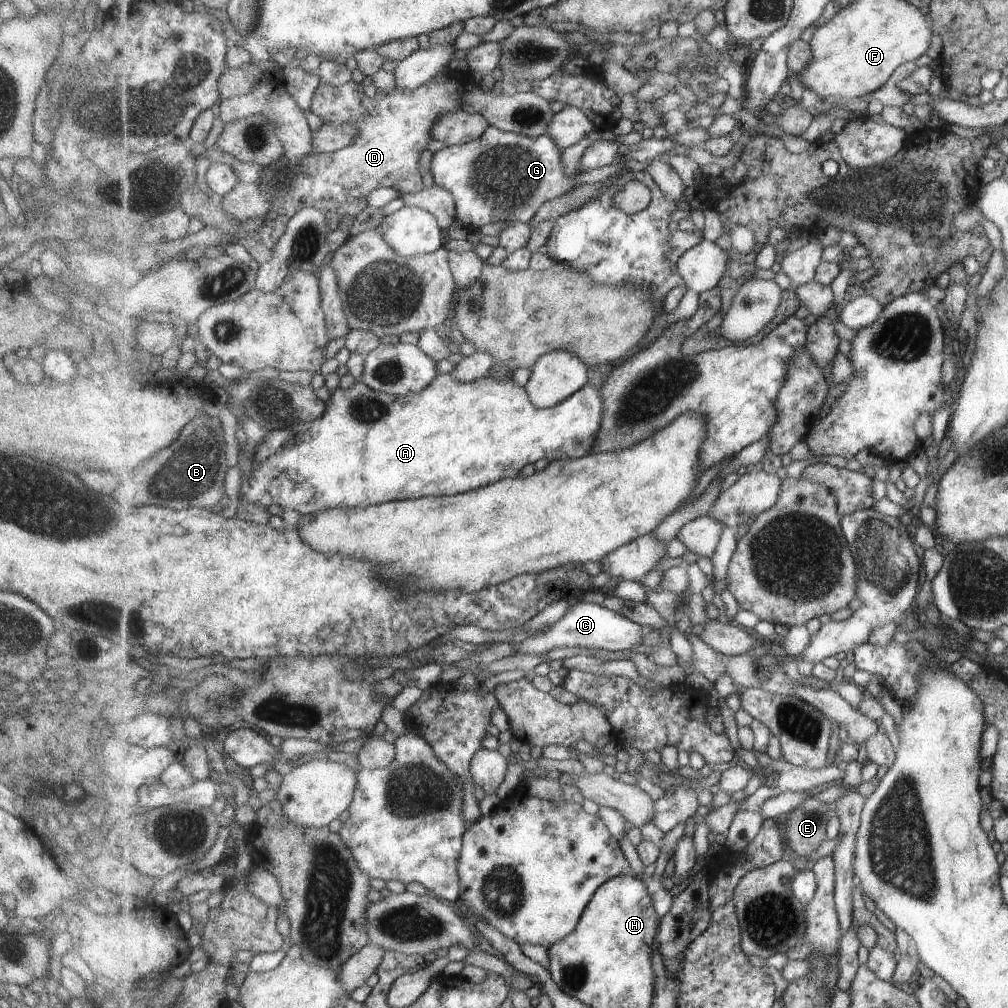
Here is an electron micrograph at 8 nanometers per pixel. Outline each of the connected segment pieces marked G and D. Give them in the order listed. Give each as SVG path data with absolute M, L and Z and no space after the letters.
M490 125L489 129L485 132L485 135L482 136L482 138L477 138L476 140L474 140L474 142L469 142L469 143L466 143L463 145L449 145L449 146L444 147L441 151L438 151L437 153L435 153L433 156L433 161L431 162L430 168L431 168L431 174L433 175L433 178L435 180L435 184L438 186L441 186L442 188L445 188L446 190L449 190L449 192L455 197L456 206L457 206L457 220L464 227L466 227L470 230L479 231L480 228L482 228L482 226L486 226L486 224L494 224L494 222L502 222L502 220L508 220L508 221L512 221L514 223L518 223L518 222L530 223L533 220L533 218L536 216L536 214L538 214L538 211L543 207L543 204L546 204L547 202L550 202L551 200L554 200L555 198L564 196L565 194L572 192L574 189L577 189L579 186L577 186L577 187L574 186L574 177L576 175L580 174L581 172L586 172L586 171L582 171L580 168L578 168L578 171L576 174L574 174L570 177L566 176L566 174L564 174L564 170L562 170L562 153L563 153L563 151L564 150L561 148L561 146L549 134L534 138L533 136L530 136L530 135L525 135L522 133L515 133L512 131L505 131L505 130L502 130L501 128L498 128L497 126Z
M453 71L448 84L428 82L416 90L398 87L387 96L368 91L362 84L352 80L335 88L323 84L313 100L311 110L326 123L356 125L358 137L350 146L333 153L307 154L302 163L284 157L264 167L261 182L263 189L271 194L272 206L258 232L266 246L274 251L285 236L290 221L306 207L321 210L328 217L329 226L338 230L342 216L350 214L356 217L362 210L366 210L368 196L376 188L390 186L398 193L398 198L424 190L424 176L420 170L422 152L428 142L434 139L432 131L435 124L446 113L463 110L465 103L461 90L468 79L478 82L479 89L482 89L479 83L481 79L470 78L467 73L465 75L468 78Z

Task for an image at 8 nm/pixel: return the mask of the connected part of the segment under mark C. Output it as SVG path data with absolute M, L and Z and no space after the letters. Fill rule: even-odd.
M579 603L573 604L566 615L559 620L552 629L545 635L530 638L520 644L519 652L525 654L547 653L554 648L583 646L594 649L606 649L611 651L617 650L636 650L644 638L648 636L652 628L646 625L638 624L607 607L602 607L595 603Z

